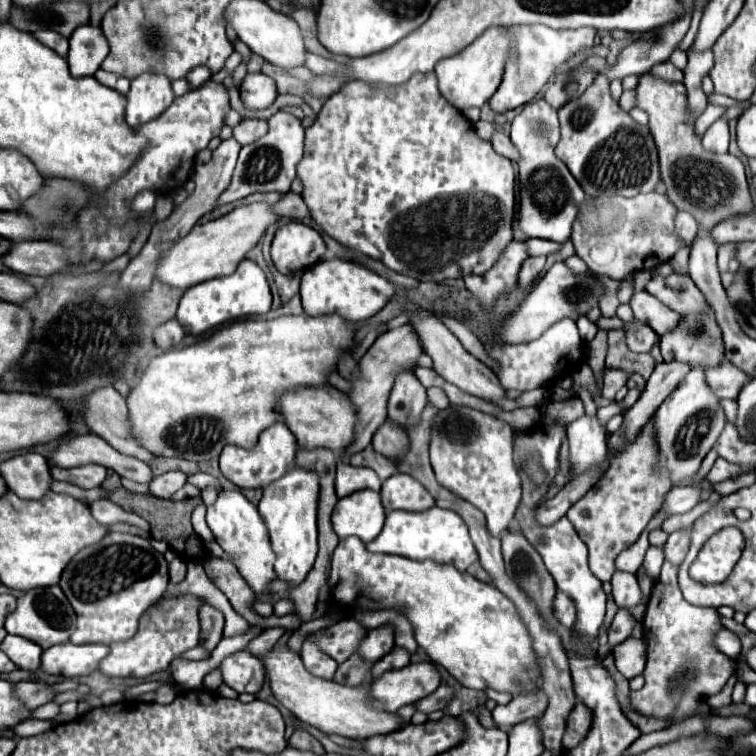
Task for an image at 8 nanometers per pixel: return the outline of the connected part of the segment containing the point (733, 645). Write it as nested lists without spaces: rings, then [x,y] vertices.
[[[720,629],[720,633],[718,633],[716,639],[714,639],[714,645],[716,645],[724,655],[728,655],[730,659],[736,659],[736,657],[740,655],[740,651],[742,651],[742,645],[740,645],[740,641],[738,641],[738,635],[732,633],[732,631],[728,631],[728,629]]]

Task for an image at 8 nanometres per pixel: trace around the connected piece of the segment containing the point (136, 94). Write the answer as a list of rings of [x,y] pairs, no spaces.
[[[142,73],[132,81],[126,99],[126,121],[130,127],[140,127],[162,115],[172,105],[174,91],[166,75]]]

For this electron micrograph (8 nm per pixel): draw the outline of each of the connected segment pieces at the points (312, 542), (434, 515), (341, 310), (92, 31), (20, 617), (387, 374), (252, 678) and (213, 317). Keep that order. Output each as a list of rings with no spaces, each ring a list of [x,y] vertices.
[[[292,467],[282,479],[264,487],[258,511],[266,523],[272,551],[276,553],[276,575],[288,581],[290,587],[300,585],[314,565],[318,551],[318,475],[314,475],[314,471],[302,471],[302,467]]]
[[[432,507],[422,513],[410,513],[410,511],[390,511],[386,515],[386,523],[382,533],[366,545],[368,551],[374,553],[394,553],[402,555],[414,561],[438,561],[456,567],[458,571],[466,571],[472,563],[478,561],[478,553],[472,545],[472,539],[468,535],[468,527],[462,521],[462,517],[450,509]]]
[[[342,259],[316,263],[302,275],[302,283],[300,283],[300,297],[306,315],[318,317],[318,315],[338,313],[346,321],[354,321],[354,323],[374,317],[394,297],[394,293],[396,289],[388,279],[380,277],[378,273],[370,271],[364,265]]]
[[[80,25],[70,37],[70,51],[68,51],[68,65],[70,75],[86,77],[94,75],[102,61],[108,55],[108,41],[100,27],[94,25]]]
[[[58,585],[54,587],[36,587],[26,591],[22,597],[18,597],[18,607],[14,613],[8,615],[6,619],[6,631],[10,635],[20,635],[26,637],[34,643],[38,643],[42,649],[48,649],[58,643],[66,643],[76,629],[76,613],[70,607],[66,595]]]
[[[408,323],[404,327],[398,327],[398,329],[390,329],[386,333],[382,333],[374,345],[366,351],[366,355],[358,361],[358,367],[360,367],[360,373],[362,377],[356,379],[352,385],[352,393],[348,393],[348,397],[352,399],[354,407],[358,409],[358,423],[356,423],[356,437],[354,437],[354,443],[348,447],[348,457],[358,453],[358,451],[364,451],[370,441],[372,441],[372,435],[374,431],[386,421],[386,405],[388,405],[388,397],[390,397],[390,391],[394,387],[394,379],[398,375],[398,371],[414,371],[416,369],[416,361],[418,357],[424,353],[424,347],[422,347],[422,341],[418,339],[414,327]]]
[[[238,651],[228,655],[220,665],[224,683],[230,685],[238,693],[258,693],[264,685],[266,671],[262,667],[262,661],[252,657],[246,651]]]
[[[244,259],[240,261],[238,269],[230,277],[216,277],[186,289],[186,293],[180,299],[176,319],[180,321],[186,333],[202,335],[210,329],[220,327],[222,323],[228,323],[240,317],[266,315],[270,311],[270,305],[272,305],[272,295],[270,295],[270,287],[264,271],[254,261]]]

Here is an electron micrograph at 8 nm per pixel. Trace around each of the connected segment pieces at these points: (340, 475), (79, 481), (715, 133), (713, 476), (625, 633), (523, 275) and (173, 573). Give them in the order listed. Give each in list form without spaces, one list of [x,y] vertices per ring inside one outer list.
[[[338,461],[338,471],[336,471],[336,495],[346,497],[354,491],[360,489],[372,489],[380,491],[382,481],[372,469],[366,467],[352,467],[344,461]]]
[[[84,465],[84,467],[74,467],[74,469],[52,469],[52,477],[58,481],[68,481],[80,489],[96,489],[104,483],[108,475],[106,467],[100,465]]]
[[[720,117],[718,121],[714,121],[702,137],[702,145],[714,153],[726,153],[728,141],[730,141],[730,135],[728,135],[728,119],[726,117]]]
[[[718,457],[716,459],[716,463],[712,465],[712,469],[710,469],[710,473],[708,473],[708,481],[710,483],[720,483],[720,481],[726,481],[730,475],[734,475],[734,473],[738,473],[738,467],[734,465],[730,465],[726,459],[722,459],[722,457]]]
[[[618,609],[616,617],[612,621],[612,627],[608,629],[610,645],[616,645],[616,643],[622,643],[624,639],[628,639],[634,625],[636,625],[636,619],[628,613],[628,609]]]
[[[528,257],[526,259],[526,263],[520,269],[520,279],[518,279],[522,289],[526,289],[526,287],[530,287],[534,283],[534,279],[544,269],[544,263],[546,263],[546,257]]]
[[[174,559],[174,561],[170,563],[170,583],[176,585],[176,583],[180,583],[184,577],[186,577],[186,563],[182,563],[180,559]]]

